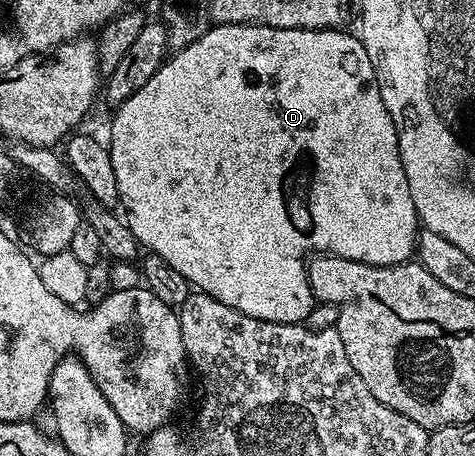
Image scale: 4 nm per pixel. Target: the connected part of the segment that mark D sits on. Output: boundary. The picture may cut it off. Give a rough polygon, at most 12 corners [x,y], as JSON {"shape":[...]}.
{"shape":[[215,25],[114,110],[136,241],[253,319],[421,222],[347,31]]}

